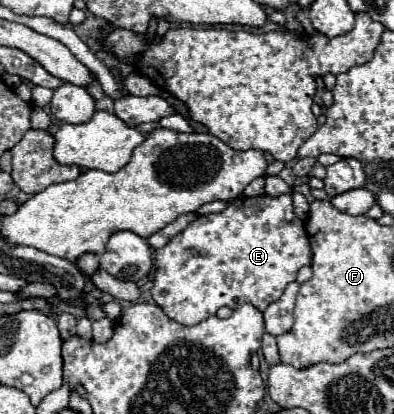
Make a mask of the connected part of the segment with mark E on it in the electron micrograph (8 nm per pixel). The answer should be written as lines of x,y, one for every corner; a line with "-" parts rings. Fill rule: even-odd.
289,194
281,196
243,196
227,204
223,212
199,216
183,232
171,238
163,248
155,252
155,282
153,282
153,300
157,306
175,322
183,326
195,326
205,318
213,316
221,306
237,308
243,304
253,304
263,312
271,302
283,296
283,290
289,282
295,282
297,272
303,266
311,264
311,246
305,234
303,220
293,214
293,202

